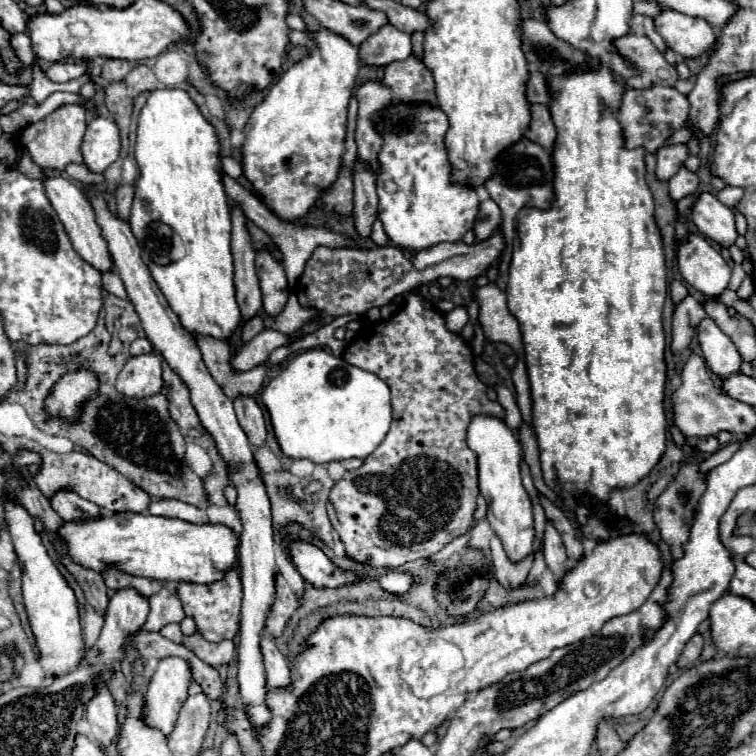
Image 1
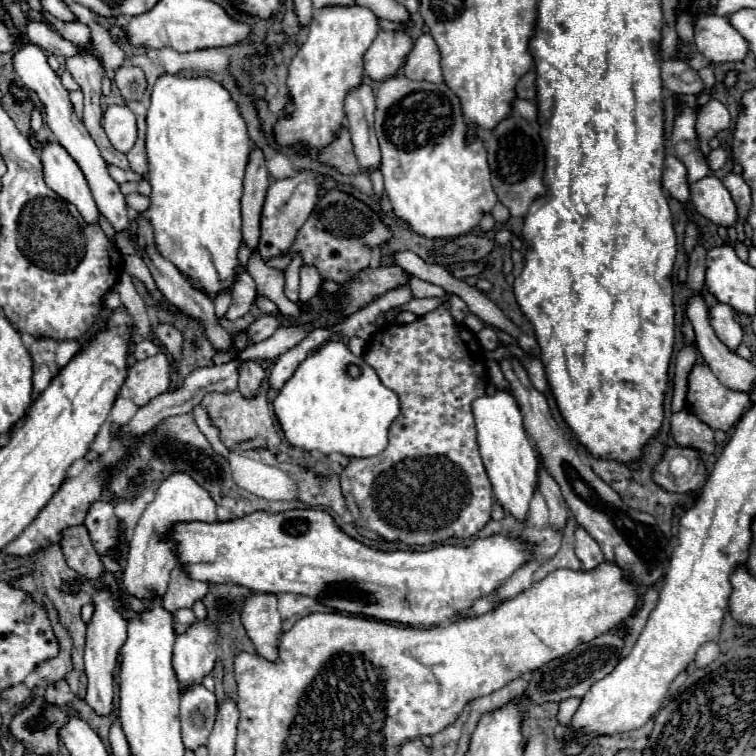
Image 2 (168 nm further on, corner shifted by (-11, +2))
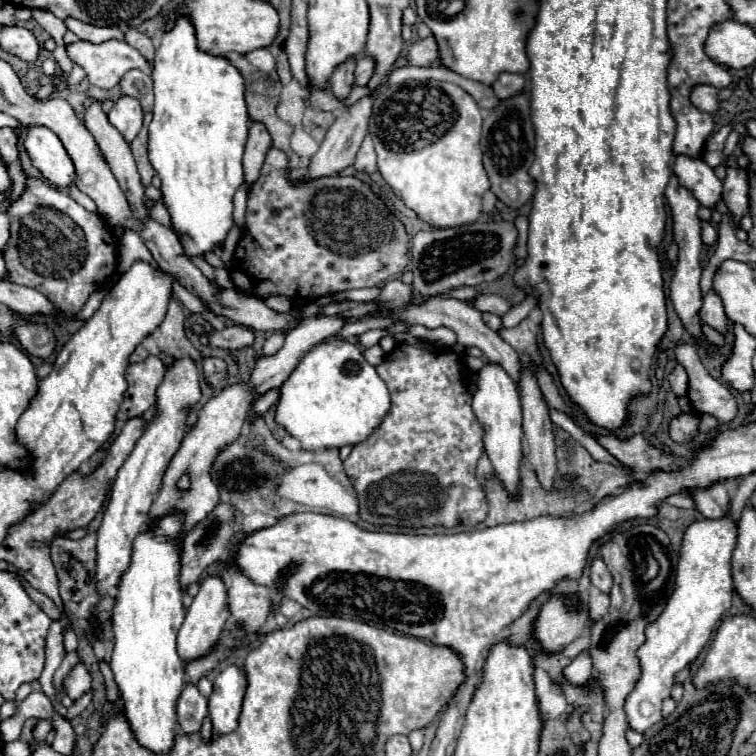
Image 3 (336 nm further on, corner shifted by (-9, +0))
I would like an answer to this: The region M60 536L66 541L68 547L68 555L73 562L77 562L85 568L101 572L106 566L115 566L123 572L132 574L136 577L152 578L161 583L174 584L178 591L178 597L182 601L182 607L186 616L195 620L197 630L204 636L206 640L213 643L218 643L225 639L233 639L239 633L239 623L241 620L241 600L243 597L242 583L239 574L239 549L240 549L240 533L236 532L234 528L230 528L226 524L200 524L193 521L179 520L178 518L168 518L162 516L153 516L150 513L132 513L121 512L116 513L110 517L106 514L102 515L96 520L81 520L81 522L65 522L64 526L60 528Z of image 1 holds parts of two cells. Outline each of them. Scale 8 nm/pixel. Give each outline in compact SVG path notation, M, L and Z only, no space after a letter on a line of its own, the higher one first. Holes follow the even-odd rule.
M121 512L110 517L106 514L96 520L65 522L60 536L66 541L68 555L73 562L101 572L106 566L115 566L136 577L152 578L161 583L212 584L224 579L230 570L239 571L240 533L226 524L200 524L193 521L153 516L150 513Z
M230 570L224 579L212 582L212 584L179 582L174 585L182 601L184 613L195 620L197 630L206 640L218 643L225 639L233 639L239 633L243 597L239 571Z

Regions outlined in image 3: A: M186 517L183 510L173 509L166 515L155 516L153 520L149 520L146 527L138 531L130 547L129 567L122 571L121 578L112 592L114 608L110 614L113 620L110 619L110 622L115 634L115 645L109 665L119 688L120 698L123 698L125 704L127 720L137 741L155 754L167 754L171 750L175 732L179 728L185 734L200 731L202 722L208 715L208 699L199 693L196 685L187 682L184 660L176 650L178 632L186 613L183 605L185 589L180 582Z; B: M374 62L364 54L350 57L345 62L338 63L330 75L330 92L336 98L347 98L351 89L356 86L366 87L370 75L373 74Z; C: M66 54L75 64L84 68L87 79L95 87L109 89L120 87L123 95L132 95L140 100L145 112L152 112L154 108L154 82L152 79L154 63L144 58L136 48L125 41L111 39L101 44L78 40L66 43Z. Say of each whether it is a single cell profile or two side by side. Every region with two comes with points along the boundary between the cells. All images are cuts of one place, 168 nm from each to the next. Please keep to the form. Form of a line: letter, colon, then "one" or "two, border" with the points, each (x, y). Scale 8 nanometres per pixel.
A: two, border (187, 682), (182, 687), (174, 706), (176, 722), (179, 727)
B: two, border (356, 57), (353, 71), (354, 86)
C: two, border (151, 75), (139, 69), (130, 69), (119, 81), (118, 85)

